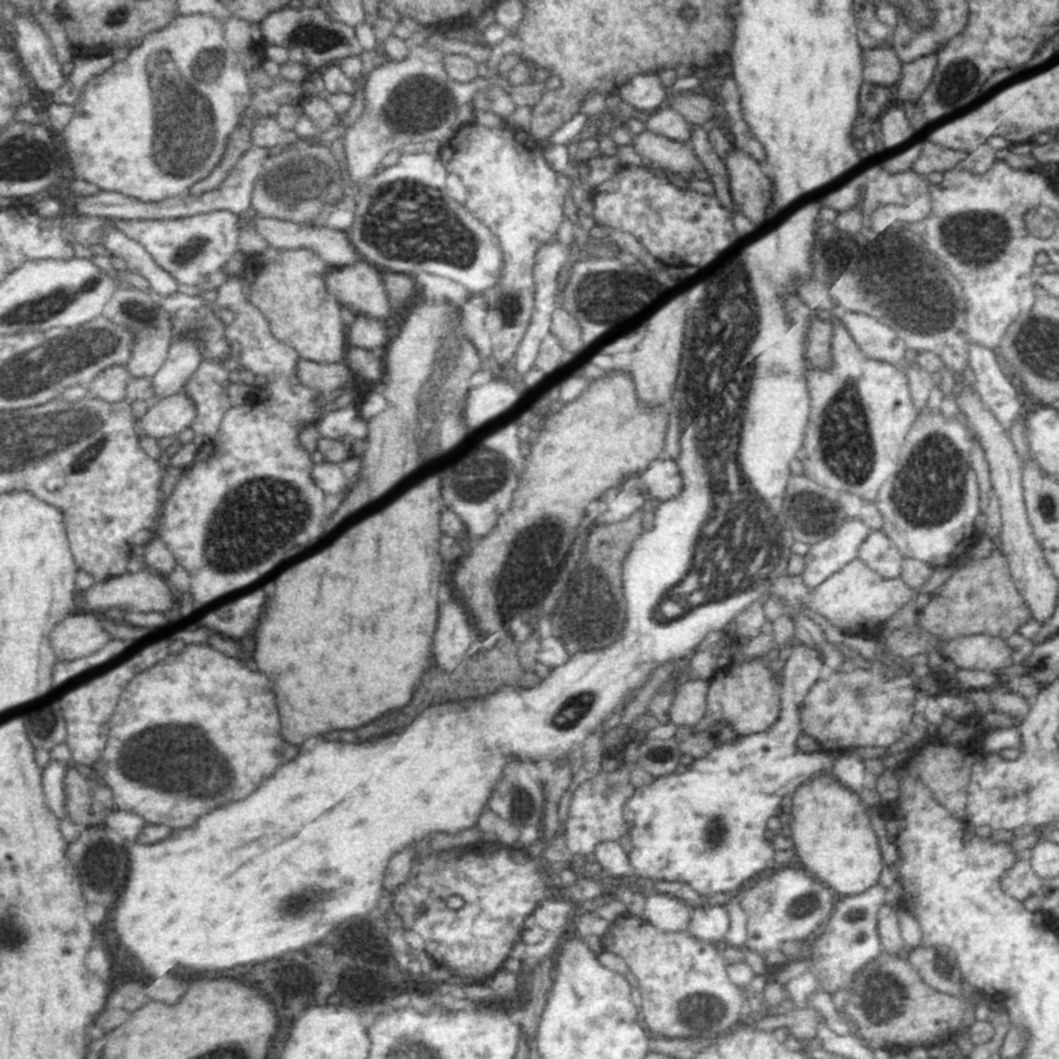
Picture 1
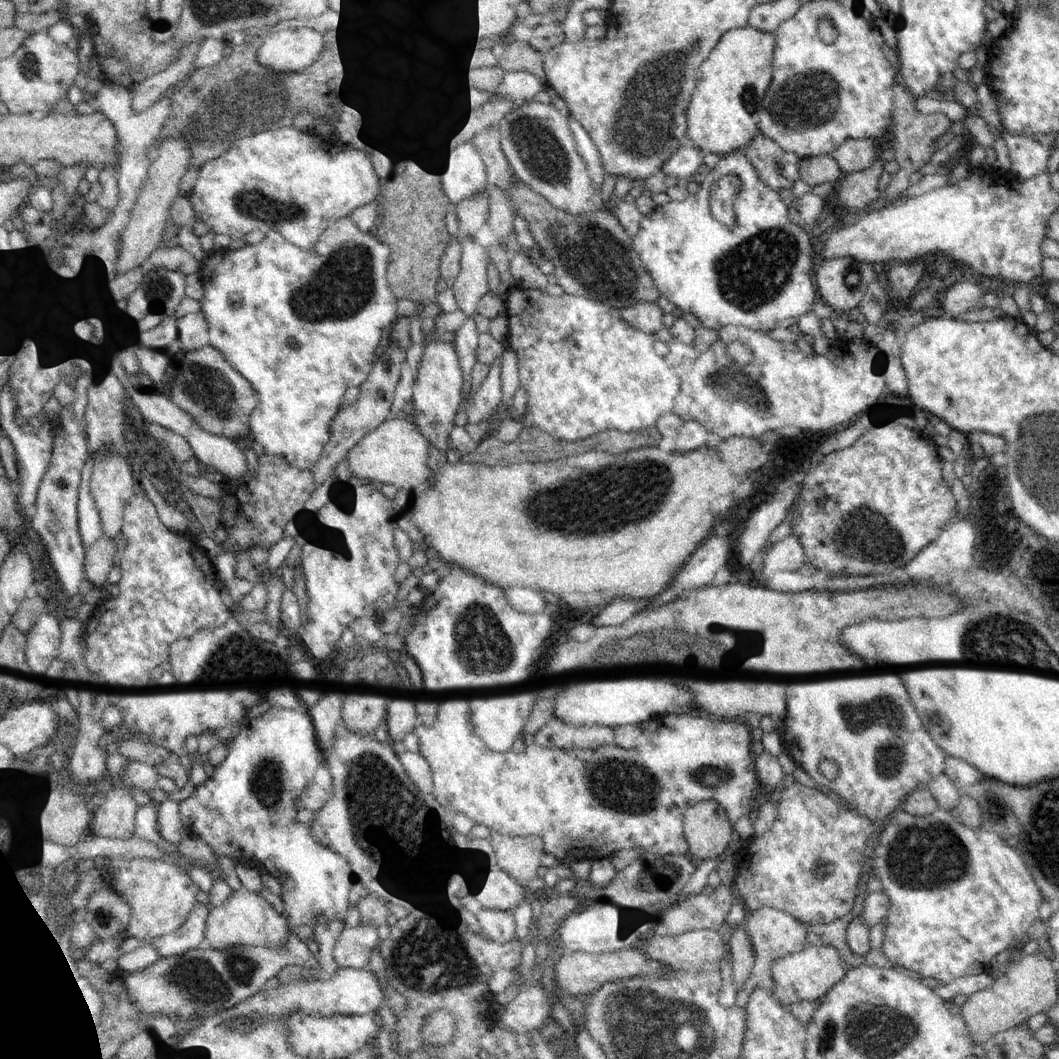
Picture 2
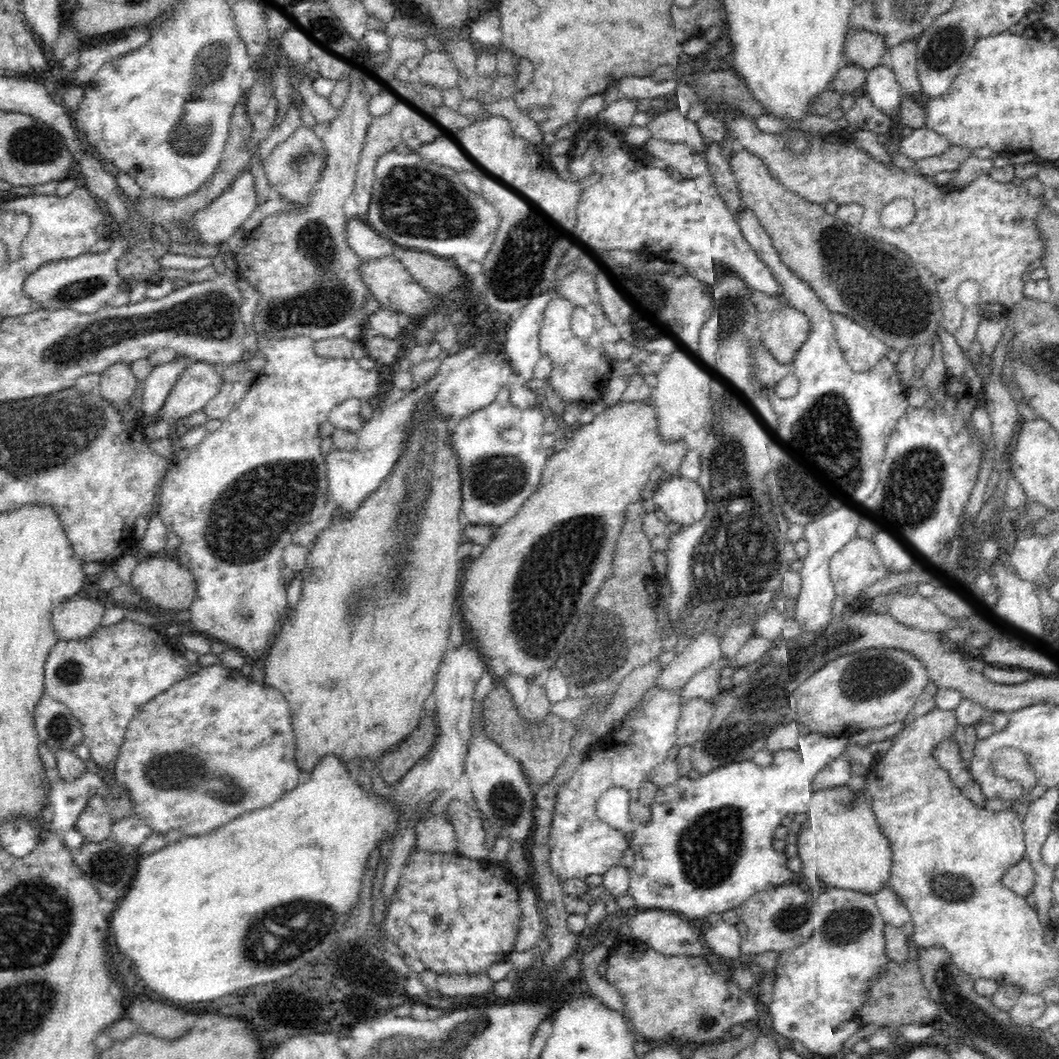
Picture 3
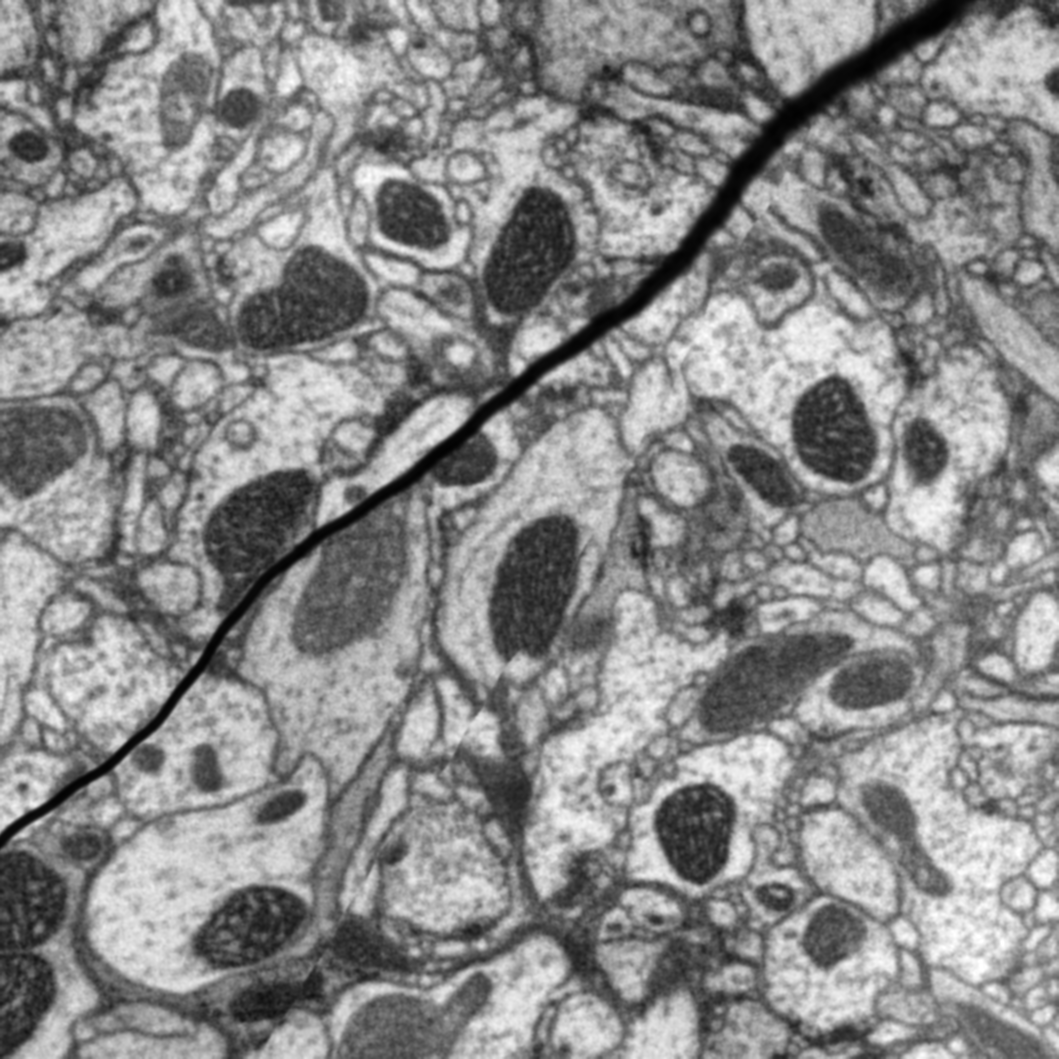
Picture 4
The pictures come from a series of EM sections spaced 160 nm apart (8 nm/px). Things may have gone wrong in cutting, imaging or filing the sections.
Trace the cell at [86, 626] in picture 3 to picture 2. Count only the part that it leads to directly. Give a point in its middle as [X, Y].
[772, 934]

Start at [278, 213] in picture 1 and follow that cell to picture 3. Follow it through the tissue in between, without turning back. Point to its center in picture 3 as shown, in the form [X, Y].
[292, 168]

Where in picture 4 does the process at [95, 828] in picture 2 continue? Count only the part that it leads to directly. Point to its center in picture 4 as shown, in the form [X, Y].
[425, 54]

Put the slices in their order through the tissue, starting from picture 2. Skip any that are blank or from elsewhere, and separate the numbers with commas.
2, 4, 3, 1

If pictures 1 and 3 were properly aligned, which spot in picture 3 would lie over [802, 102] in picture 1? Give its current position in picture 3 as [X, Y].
[795, 74]

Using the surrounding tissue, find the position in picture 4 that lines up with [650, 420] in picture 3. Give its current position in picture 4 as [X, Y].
[621, 412]

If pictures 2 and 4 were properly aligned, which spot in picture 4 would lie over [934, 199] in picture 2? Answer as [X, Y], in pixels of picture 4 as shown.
[684, 1022]

